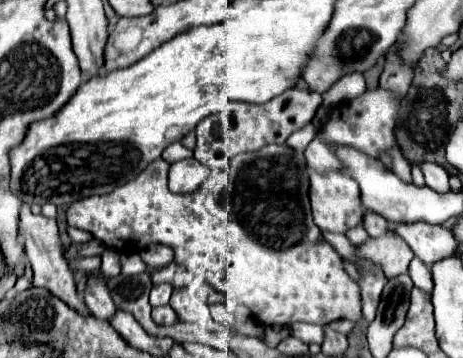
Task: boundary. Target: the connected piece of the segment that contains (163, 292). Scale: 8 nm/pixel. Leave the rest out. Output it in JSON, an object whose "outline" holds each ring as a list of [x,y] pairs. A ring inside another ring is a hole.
{"outline":[[[155,284],[153,290],[151,290],[151,306],[161,306],[161,304],[169,304],[169,298],[171,298],[171,284]]]}

